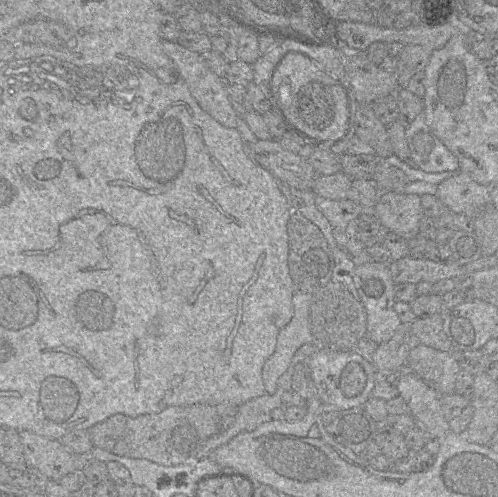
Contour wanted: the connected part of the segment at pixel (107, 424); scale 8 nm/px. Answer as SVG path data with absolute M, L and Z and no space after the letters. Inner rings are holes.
M197 403L187 406L170 406L159 413L129 417L114 414L87 429L95 447L110 453L147 459L163 466L175 466L194 456L214 435L230 428L236 419L239 406L220 403Z

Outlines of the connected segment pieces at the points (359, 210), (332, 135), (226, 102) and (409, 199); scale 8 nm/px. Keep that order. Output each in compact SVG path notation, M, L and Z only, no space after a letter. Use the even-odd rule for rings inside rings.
M317 196L316 205L332 227L339 230L345 230L350 221L359 218L365 212L371 211L364 209L348 198L344 200L330 200Z
M310 82L298 92L298 113L304 121L304 132L324 141L343 140L349 128L350 107L345 92L340 85L326 85Z
M162 40L162 49L177 67L191 95L199 106L224 126L237 128L238 114L235 112L227 95L227 83L207 67L201 59L200 53L193 52L181 46L177 41Z
M380 192L373 213L388 232L409 241L419 234L421 197L402 192Z

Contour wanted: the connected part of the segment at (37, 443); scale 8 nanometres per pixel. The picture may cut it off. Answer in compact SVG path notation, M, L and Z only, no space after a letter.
M30 431L19 433L29 467L37 468L48 479L60 479L76 470L76 455L59 439L49 439Z

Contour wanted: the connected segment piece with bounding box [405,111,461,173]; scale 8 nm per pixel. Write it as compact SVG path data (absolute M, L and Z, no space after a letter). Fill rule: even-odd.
M424 111L405 128L405 137L417 168L429 173L461 172L457 158L426 124Z

